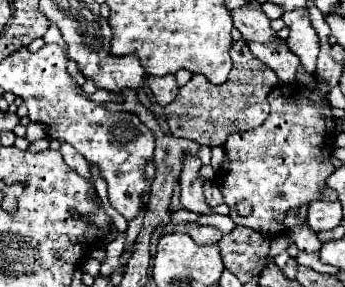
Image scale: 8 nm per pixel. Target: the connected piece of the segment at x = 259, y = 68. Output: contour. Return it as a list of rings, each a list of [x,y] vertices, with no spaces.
[[[245,40],[231,44],[231,60],[233,68],[227,84],[211,84],[205,76],[193,74],[191,80],[179,90],[177,98],[165,106],[173,136],[189,138],[207,146],[223,146],[229,134],[253,130],[269,116],[267,94],[277,86],[275,72],[251,54]]]

